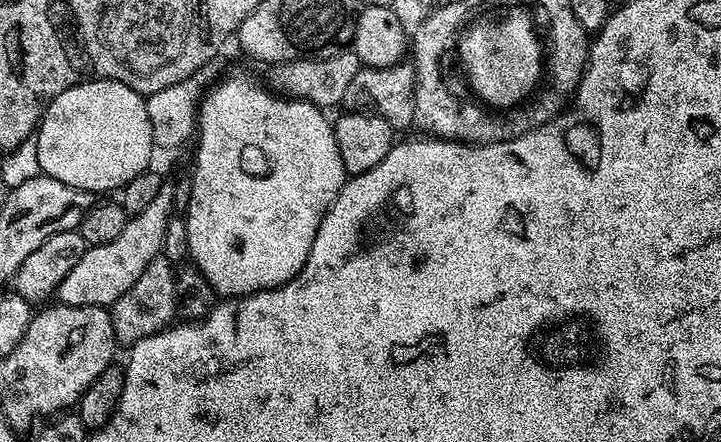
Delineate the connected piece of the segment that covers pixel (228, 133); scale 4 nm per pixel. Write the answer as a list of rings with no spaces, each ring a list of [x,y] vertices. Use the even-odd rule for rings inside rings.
[[[232,72],[225,75],[223,78],[216,80],[214,84],[203,95],[203,99],[200,101],[199,113],[198,113],[198,138],[200,136],[200,141],[196,144],[196,169],[190,173],[190,179],[193,186],[193,193],[190,195],[190,206],[186,215],[183,217],[186,222],[186,238],[188,239],[188,254],[191,263],[195,267],[200,269],[202,274],[206,274],[206,282],[210,282],[210,286],[214,286],[217,297],[220,298],[235,298],[237,296],[252,296],[256,292],[268,292],[272,288],[281,288],[283,284],[289,284],[293,278],[295,278],[302,269],[306,266],[308,261],[308,255],[310,250],[314,246],[314,238],[318,234],[318,226],[322,222],[322,218],[328,212],[328,207],[334,202],[334,198],[338,198],[338,194],[342,190],[344,181],[346,179],[346,173],[344,167],[342,166],[342,154],[338,154],[338,142],[334,138],[334,124],[331,119],[327,120],[325,109],[316,107],[309,100],[298,100],[287,94],[279,94],[280,96],[275,96],[271,92],[273,89],[271,87],[264,88],[264,84],[256,76],[251,76],[248,72]]]

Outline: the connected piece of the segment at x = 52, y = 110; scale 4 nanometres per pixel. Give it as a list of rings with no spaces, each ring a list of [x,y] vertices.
[[[83,80],[81,84],[70,86],[70,90],[62,90],[62,94],[58,94],[58,98],[54,98],[50,102],[48,109],[44,111],[44,116],[40,120],[40,126],[34,133],[34,139],[38,146],[38,166],[43,175],[49,176],[50,178],[58,178],[58,182],[66,182],[66,186],[74,186],[78,190],[93,194],[99,194],[99,192],[112,194],[112,191],[115,193],[117,190],[125,188],[134,178],[138,178],[138,174],[149,171],[151,164],[148,163],[152,160],[152,152],[154,153],[150,117],[147,113],[145,97],[134,90],[130,90],[130,86],[126,86],[117,80]]]

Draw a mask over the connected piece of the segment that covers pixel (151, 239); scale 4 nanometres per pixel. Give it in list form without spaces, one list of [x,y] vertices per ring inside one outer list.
[[[161,183],[154,202],[149,202],[146,210],[142,210],[136,216],[129,216],[126,222],[126,230],[114,238],[114,242],[105,244],[93,244],[82,254],[81,260],[76,263],[74,270],[62,278],[58,286],[55,299],[62,304],[70,306],[82,306],[83,304],[99,304],[111,306],[115,300],[122,298],[134,282],[150,266],[155,256],[161,255],[164,246],[166,226],[174,218],[174,190],[172,184]]]

